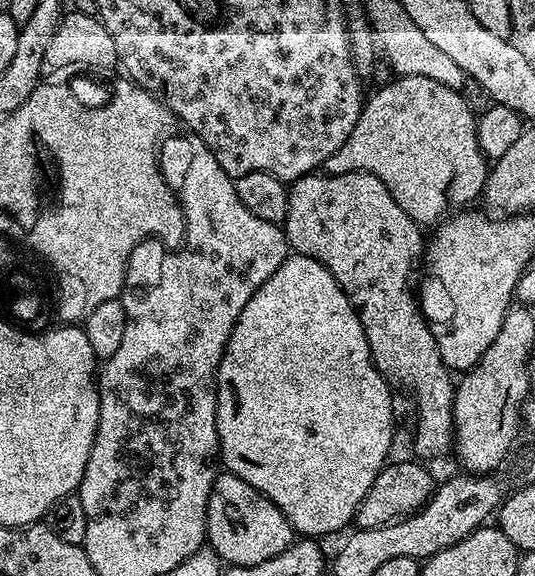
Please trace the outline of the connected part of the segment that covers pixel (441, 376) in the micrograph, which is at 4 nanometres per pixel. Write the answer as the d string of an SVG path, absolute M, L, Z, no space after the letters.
M315 172L306 174L302 178L295 178L289 183L288 189L288 216L284 223L286 232L286 241L289 249L295 254L303 254L312 260L316 260L324 268L328 268L328 272L336 280L336 284L340 284L340 288L348 296L348 300L352 303L355 310L358 311L358 319L364 328L364 336L368 336L368 344L372 352L372 360L376 364L376 368L384 375L395 387L403 386L408 393L414 397L414 450L419 459L438 458L445 450L451 449L454 441L454 388L455 379L452 377L451 371L444 364L444 360L440 356L440 348L436 344L436 336L432 336L430 331L430 323L422 315L422 308L419 299L416 297L416 290L410 287L410 269L414 265L419 265L420 259L424 254L424 234L418 223L412 221L408 216L408 212L404 212L404 208L400 208L400 204L396 204L396 200L392 196L392 192L388 192L388 188L376 176L355 172L352 174L328 174L325 172Z

